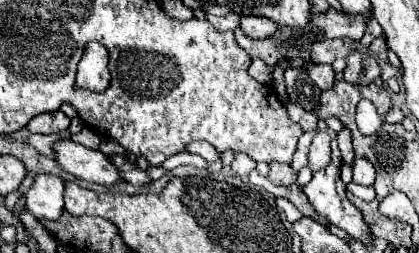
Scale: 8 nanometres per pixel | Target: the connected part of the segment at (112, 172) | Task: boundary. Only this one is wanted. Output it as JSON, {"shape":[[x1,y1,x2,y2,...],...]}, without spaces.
{"shape":[[56,141,52,145,52,151,56,163,78,179,100,185,120,181,116,169,112,169,112,163,108,163,108,157,96,149,88,149,74,141]]}

